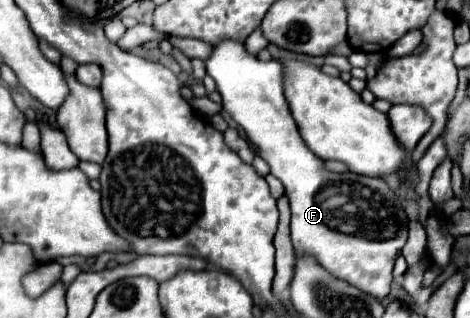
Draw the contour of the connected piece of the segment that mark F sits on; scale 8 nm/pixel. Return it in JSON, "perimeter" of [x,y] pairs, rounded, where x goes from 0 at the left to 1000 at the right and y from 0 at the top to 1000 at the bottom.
{"perimeter":[[[474,126],[436,189],[440,233],[457,252],[462,283],[474,308],[474,340],[491,358],[491,371],[521,409],[521,421],[547,459],[555,497],[572,516],[577,547],[594,560],[606,585],[606,616],[615,642],[623,642],[623,780],[632,805],[666,805],[696,855],[713,862],[713,874],[734,881],[738,893],[781,918],[785,931],[802,931],[815,943],[832,918],[836,881],[836,824],[849,805],[853,780],[866,761],[866,673],[853,629],[832,604],[815,560],[781,560],[755,541],[696,541],[687,528],[687,503],[679,503],[636,428],[632,390],[615,352],[615,327],[602,302],[602,208],[589,189],[555,195],[551,182],[521,164],[521,145],[500,126]]]}

